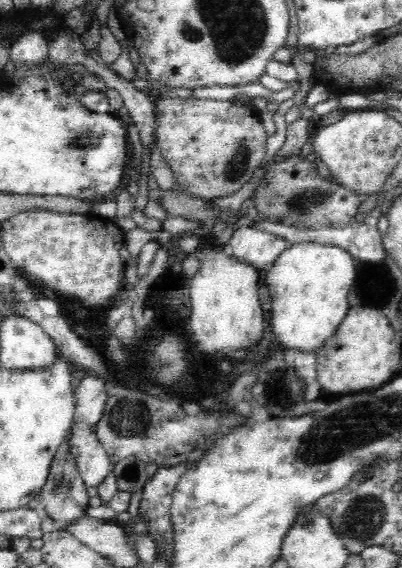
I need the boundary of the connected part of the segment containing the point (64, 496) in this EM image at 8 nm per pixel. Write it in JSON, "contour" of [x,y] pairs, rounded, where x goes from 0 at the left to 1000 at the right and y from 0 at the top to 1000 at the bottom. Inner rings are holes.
{"contour":[[[162,778],[147,787],[129,808],[117,843],[92,866],[90,877],[100,884],[100,900],[129,915],[139,935],[179,942],[174,930],[184,930],[199,912],[219,910],[219,896],[226,894],[224,873],[204,836],[189,819],[169,806],[164,790],[157,785],[162,785]]]}

